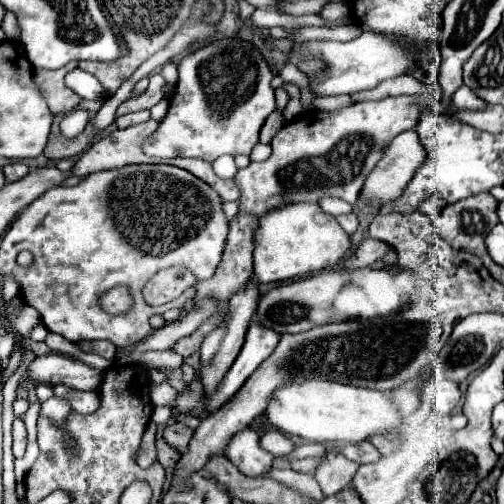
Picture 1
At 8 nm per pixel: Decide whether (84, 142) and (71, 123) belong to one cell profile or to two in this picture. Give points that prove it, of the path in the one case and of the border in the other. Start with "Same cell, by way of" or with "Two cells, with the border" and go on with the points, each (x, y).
Two cells, with the border (63, 115), (63, 118), (60, 122), (60, 130), (65, 137), (76, 137), (79, 133), (83, 132)

